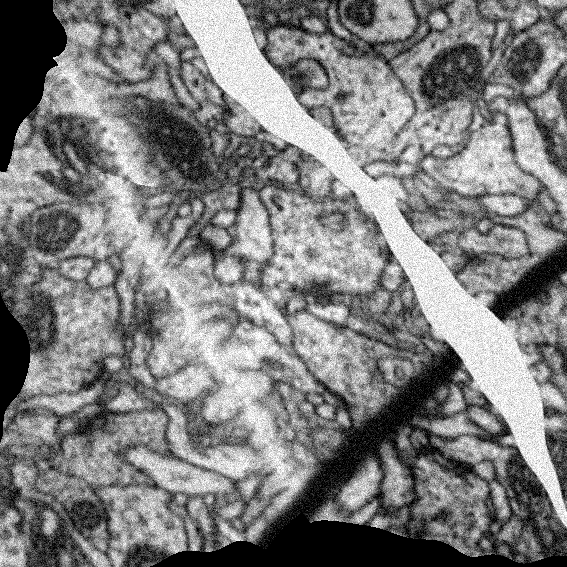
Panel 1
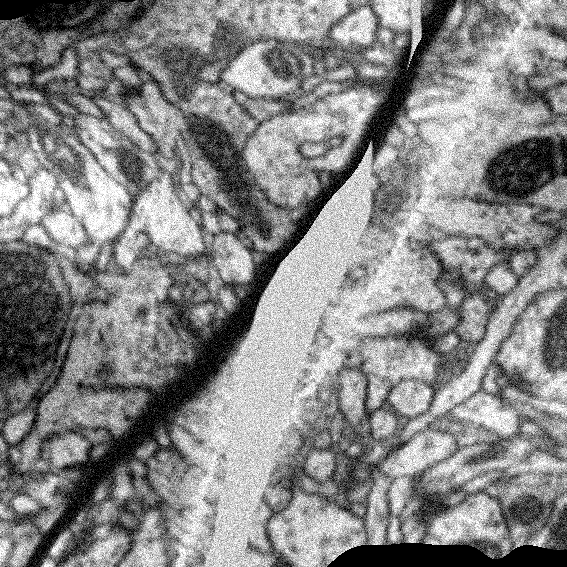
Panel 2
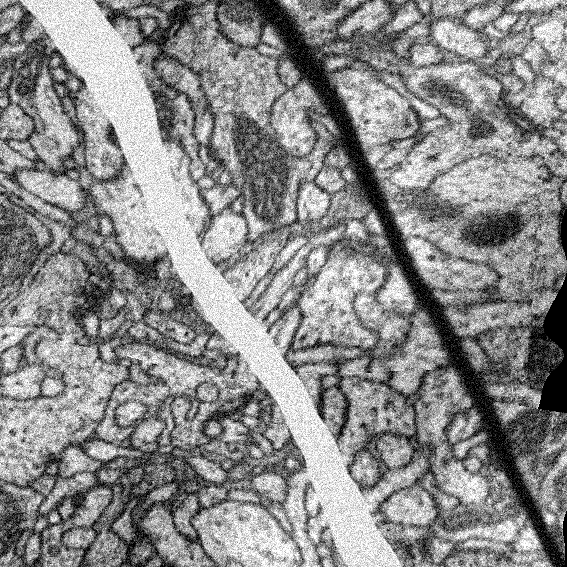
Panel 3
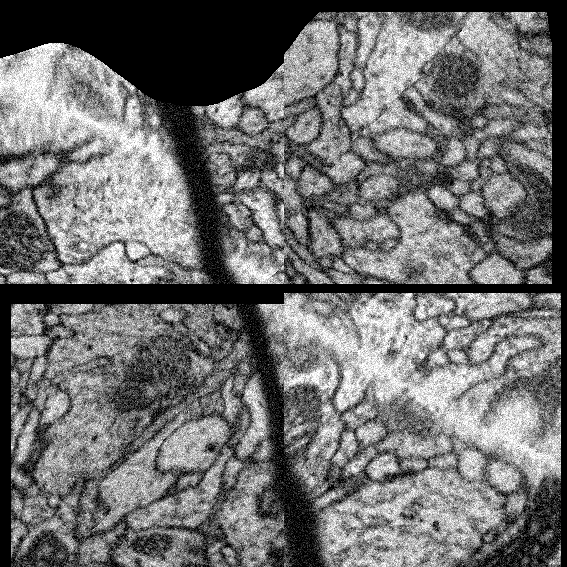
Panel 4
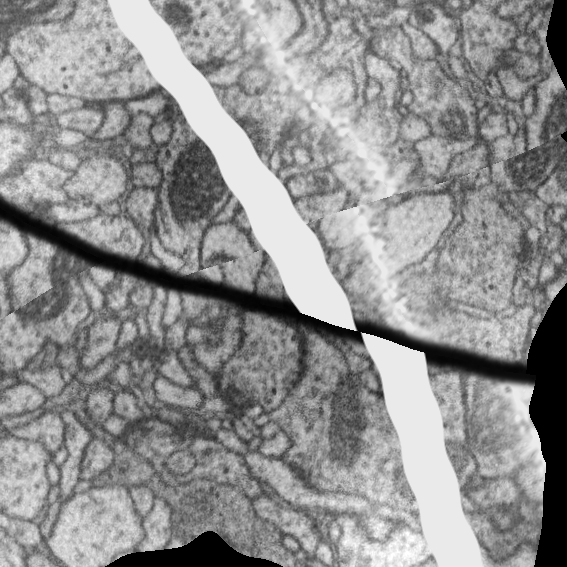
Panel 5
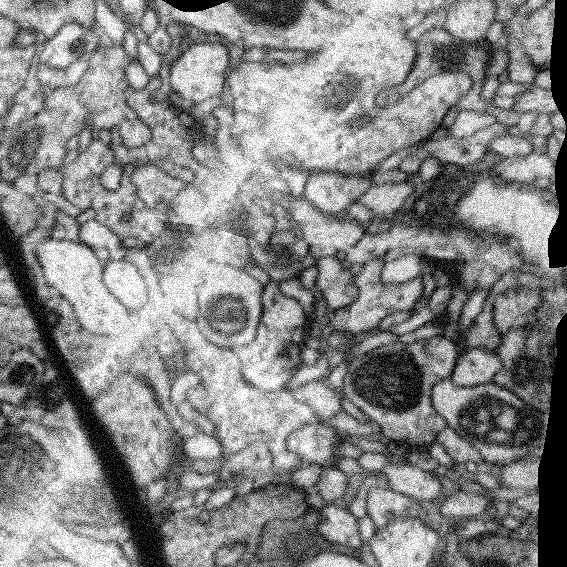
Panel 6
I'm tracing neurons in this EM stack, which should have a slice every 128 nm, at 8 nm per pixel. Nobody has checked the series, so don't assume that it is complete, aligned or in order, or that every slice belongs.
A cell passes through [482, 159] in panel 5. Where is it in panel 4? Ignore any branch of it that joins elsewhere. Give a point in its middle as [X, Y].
[93, 559]

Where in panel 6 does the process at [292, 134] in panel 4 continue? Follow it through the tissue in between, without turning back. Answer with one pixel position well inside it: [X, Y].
[339, 524]

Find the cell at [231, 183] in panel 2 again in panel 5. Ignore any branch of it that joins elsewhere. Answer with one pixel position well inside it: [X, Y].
[199, 164]

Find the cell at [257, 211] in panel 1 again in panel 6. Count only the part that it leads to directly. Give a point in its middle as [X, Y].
[333, 484]

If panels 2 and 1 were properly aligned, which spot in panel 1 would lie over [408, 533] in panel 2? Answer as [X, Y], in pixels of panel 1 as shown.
[201, 528]

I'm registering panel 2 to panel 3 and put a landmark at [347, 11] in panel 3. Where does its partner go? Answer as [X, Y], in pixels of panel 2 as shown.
[347, 12]

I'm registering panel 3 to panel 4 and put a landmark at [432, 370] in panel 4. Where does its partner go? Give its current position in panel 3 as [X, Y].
[376, 232]

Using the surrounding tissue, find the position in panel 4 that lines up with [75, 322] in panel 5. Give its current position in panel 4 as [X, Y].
[358, 254]

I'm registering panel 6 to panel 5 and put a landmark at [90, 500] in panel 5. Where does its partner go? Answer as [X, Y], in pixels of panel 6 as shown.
[326, 563]

